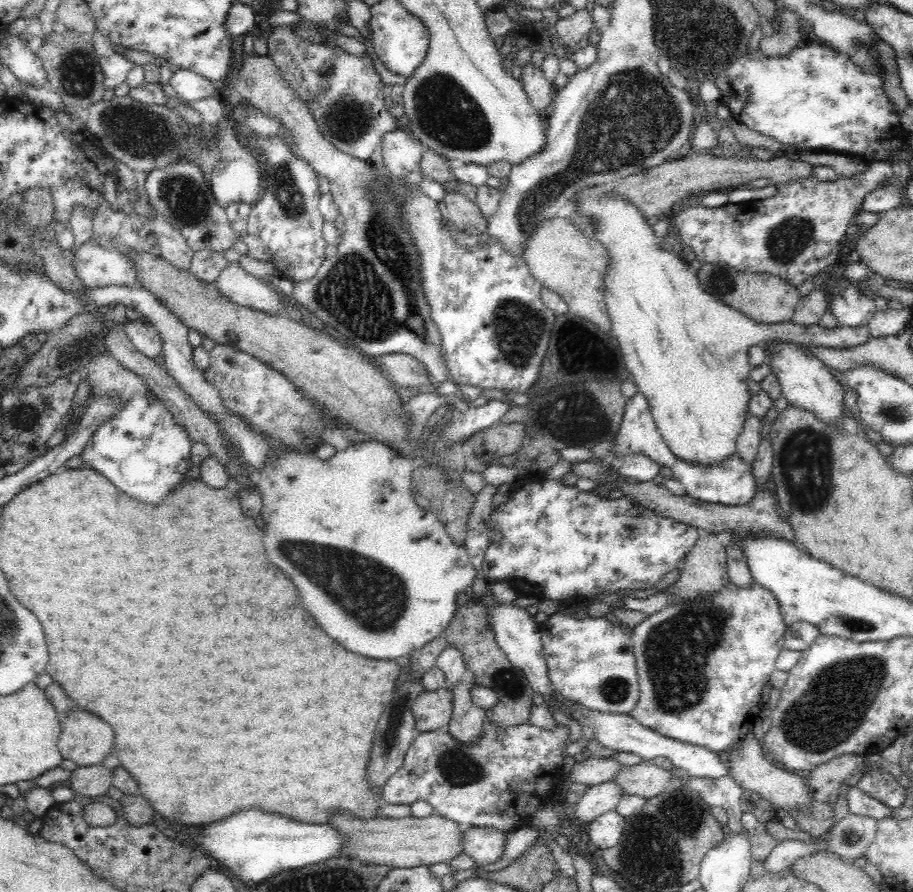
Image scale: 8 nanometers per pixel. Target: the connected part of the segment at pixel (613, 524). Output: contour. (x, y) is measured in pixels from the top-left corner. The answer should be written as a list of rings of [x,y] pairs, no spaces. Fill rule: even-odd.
[[[548,480],[548,482],[540,482],[540,484],[532,484],[532,486],[524,486],[518,492],[511,494],[511,499],[502,505],[497,512],[492,512],[492,527],[494,530],[503,534],[503,541],[501,545],[491,545],[486,549],[484,562],[482,563],[482,570],[485,578],[489,581],[495,579],[507,580],[512,582],[516,578],[522,578],[530,584],[537,584],[544,587],[546,599],[564,601],[569,600],[572,596],[588,596],[593,597],[595,594],[609,590],[632,590],[637,588],[644,590],[644,588],[652,588],[656,582],[660,581],[665,574],[674,570],[679,564],[684,555],[692,549],[692,546],[700,539],[702,533],[696,528],[681,524],[675,520],[658,516],[656,513],[634,503],[630,503],[628,499],[616,498],[616,500],[606,500],[607,498],[597,498],[590,494],[590,492],[579,492],[575,487],[566,487],[561,485],[558,481]]]

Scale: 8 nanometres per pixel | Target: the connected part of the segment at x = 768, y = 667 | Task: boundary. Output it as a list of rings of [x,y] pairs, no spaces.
[[[730,582],[710,601],[666,606],[633,630],[640,694],[631,717],[666,738],[724,755],[752,731],[752,724],[764,706],[762,688],[775,669],[778,655],[785,652],[785,632],[776,599],[755,582],[748,590]]]

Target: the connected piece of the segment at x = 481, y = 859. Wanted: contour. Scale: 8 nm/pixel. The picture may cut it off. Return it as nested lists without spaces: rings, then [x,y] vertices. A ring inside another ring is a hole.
[[[488,825],[460,829],[461,852],[466,854],[475,866],[482,867],[501,857],[505,845],[504,832]]]

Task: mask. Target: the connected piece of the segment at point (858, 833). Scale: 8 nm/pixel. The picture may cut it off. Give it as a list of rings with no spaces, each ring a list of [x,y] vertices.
[[[849,814],[833,824],[828,851],[834,851],[846,860],[865,853],[865,848],[874,840],[879,820],[874,817]]]

